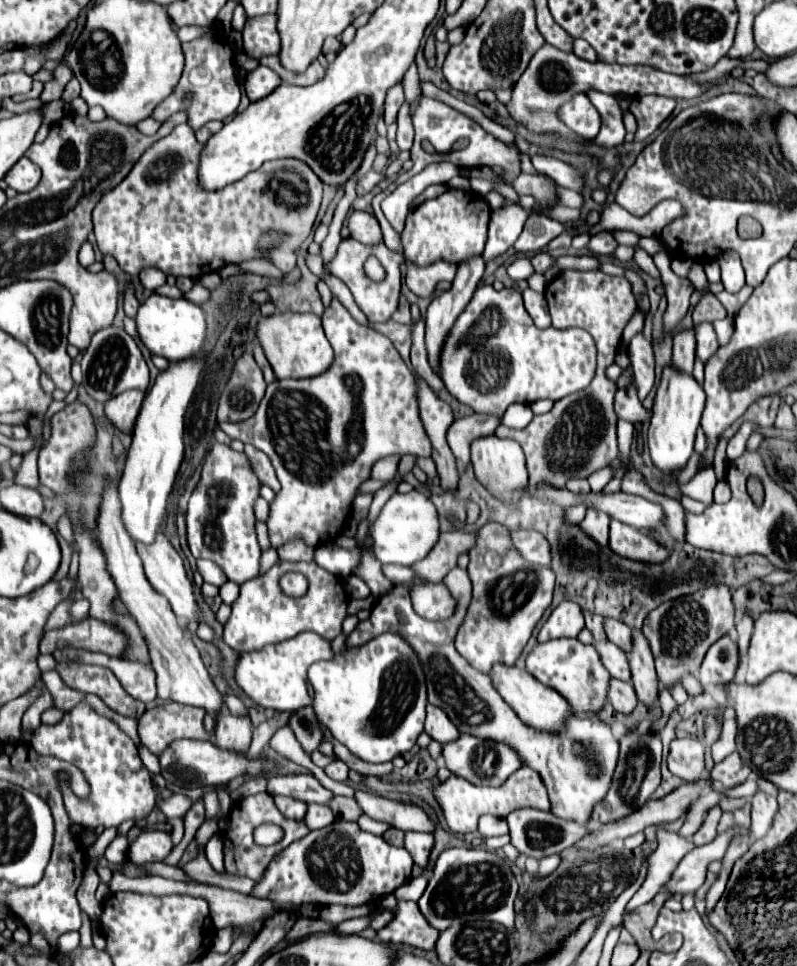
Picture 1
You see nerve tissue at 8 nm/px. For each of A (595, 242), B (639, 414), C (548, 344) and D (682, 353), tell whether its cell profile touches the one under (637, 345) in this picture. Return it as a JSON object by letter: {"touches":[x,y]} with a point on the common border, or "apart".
{"A":"apart","B":{"touches":[637,395]},"C":"apart","D":"apart"}

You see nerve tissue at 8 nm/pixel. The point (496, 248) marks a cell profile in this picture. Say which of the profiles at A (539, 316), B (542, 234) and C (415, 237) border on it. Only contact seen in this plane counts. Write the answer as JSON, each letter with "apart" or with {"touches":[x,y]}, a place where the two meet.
{"A":"apart","B":{"touches":[521,230]},"C":{"touches":[486,233]}}

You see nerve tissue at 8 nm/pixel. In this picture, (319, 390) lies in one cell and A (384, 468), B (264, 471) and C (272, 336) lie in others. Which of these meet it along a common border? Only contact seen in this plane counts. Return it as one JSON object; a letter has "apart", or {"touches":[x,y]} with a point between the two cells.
{"A":{"touches":[380,459]},"B":{"touches":[269,461]},"C":{"touches":[324,371]}}

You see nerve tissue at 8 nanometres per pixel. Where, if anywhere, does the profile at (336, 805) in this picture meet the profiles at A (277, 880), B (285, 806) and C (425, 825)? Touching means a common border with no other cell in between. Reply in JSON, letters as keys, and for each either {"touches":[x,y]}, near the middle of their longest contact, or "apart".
{"A":{"touches":[345,820]},"B":"apart","C":{"touches":[357,804]}}

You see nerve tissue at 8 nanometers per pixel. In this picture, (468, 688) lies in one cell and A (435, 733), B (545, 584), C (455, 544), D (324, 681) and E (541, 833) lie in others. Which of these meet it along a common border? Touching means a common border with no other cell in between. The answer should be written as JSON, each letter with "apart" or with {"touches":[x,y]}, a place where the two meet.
{"A":{"touches":[446,714]},"B":{"touches":[460,625]},"C":{"touches":[447,573]},"D":{"touches":[408,646]},"E":{"touches":[568,819]}}

